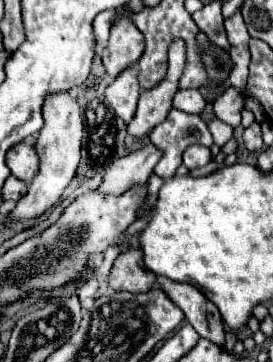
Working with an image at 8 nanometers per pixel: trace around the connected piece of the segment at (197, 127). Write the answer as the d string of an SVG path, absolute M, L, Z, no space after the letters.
M172 108L166 120L152 130L150 142L162 150L162 158L156 164L154 174L166 180L172 178L176 168L182 164L182 150L192 144L212 146L212 134L200 116Z

